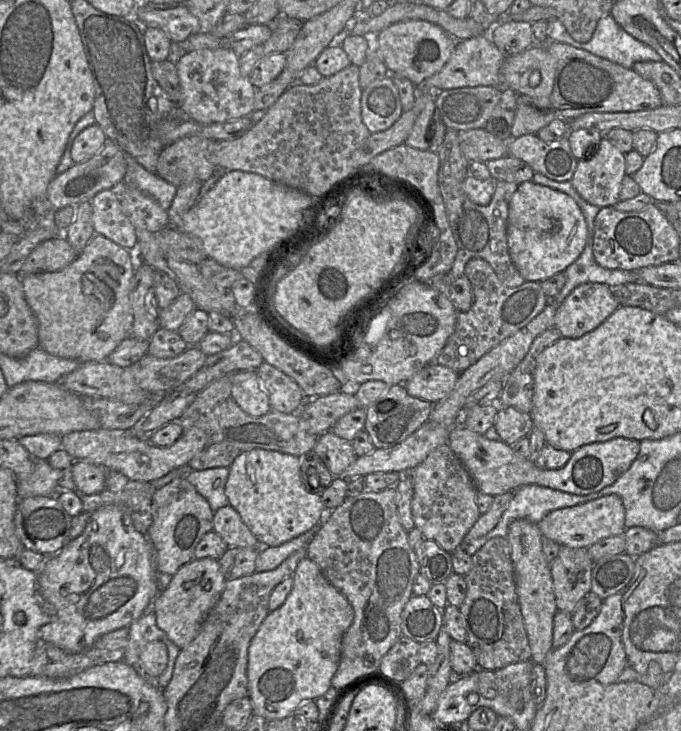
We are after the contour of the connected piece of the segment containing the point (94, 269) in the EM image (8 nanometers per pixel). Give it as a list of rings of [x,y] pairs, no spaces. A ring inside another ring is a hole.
[[[94,234],[84,250],[76,259],[65,268],[56,272],[39,272],[20,276],[26,301],[33,311],[38,322],[38,346],[47,353],[61,358],[76,359],[81,363],[89,361],[106,361],[116,347],[130,335],[132,326],[131,291],[133,278],[136,271],[136,260],[133,250],[119,246],[110,239],[100,234]]]

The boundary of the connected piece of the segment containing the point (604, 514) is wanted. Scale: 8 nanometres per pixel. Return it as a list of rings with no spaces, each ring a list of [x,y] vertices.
[[[610,494],[583,504],[551,511],[537,525],[543,537],[561,546],[588,548],[603,539],[624,534],[625,508],[618,495]]]

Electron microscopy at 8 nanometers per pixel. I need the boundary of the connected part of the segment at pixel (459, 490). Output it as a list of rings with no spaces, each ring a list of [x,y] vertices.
[[[447,443],[431,452],[409,474],[413,481],[412,516],[415,527],[421,531],[424,539],[435,541],[448,553],[454,552],[481,515],[476,504],[478,491],[467,469]]]

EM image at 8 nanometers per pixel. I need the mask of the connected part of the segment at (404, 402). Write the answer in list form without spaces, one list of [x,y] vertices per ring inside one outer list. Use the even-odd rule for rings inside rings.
[[[391,385],[374,403],[366,408],[366,431],[376,449],[391,448],[419,429],[429,420],[432,406],[428,401],[410,396],[403,385]]]

